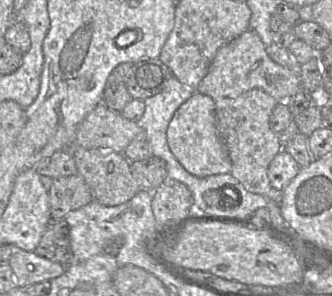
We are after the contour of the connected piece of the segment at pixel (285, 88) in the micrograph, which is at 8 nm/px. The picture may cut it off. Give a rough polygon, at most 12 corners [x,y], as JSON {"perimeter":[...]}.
{"perimeter":[[248,28],[218,49],[195,91],[216,100],[255,88],[279,102],[304,91]]}

